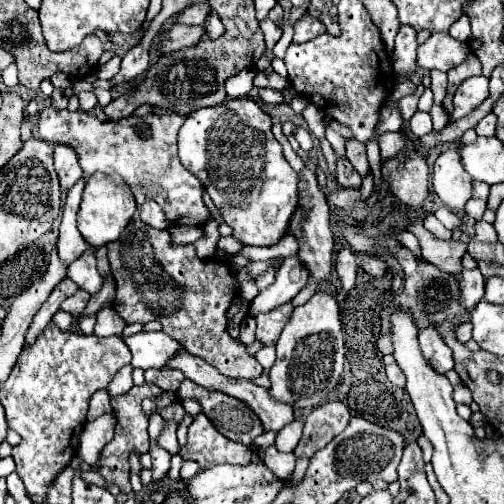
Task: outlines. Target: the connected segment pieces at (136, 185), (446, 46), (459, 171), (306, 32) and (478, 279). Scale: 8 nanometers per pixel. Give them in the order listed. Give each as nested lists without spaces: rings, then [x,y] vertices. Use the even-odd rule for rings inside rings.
[[[47,107],[39,113],[37,133],[39,139],[53,145],[67,145],[77,151],[79,165],[85,177],[95,171],[105,175],[121,175],[131,187],[139,205],[153,199],[161,205],[169,221],[183,221],[183,225],[203,227],[207,225],[207,207],[203,203],[203,185],[189,173],[177,157],[177,133],[185,117],[177,113],[153,113],[147,117],[135,117],[121,121],[99,121],[93,113],[85,111],[57,111]],[[137,129],[143,129],[143,137]]]
[[[435,33],[417,47],[417,67],[449,71],[469,55],[467,43],[455,41],[449,33]]]
[[[459,145],[443,151],[433,165],[433,189],[453,211],[461,211],[471,197],[471,177],[461,165]]]
[[[305,13],[295,25],[295,35],[293,35],[293,43],[305,43],[311,41],[317,35],[325,33],[325,25],[321,25],[321,21],[317,21],[315,17],[311,17],[309,13]]]
[[[479,267],[463,269],[461,271],[461,301],[467,309],[473,309],[485,295],[485,277],[481,275]]]

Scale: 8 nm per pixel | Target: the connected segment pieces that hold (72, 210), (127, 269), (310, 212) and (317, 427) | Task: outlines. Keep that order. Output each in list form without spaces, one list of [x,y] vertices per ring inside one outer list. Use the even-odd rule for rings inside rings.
[[[81,179],[65,199],[65,209],[63,209],[63,221],[61,221],[61,231],[59,231],[59,241],[57,241],[57,253],[65,267],[69,267],[75,259],[79,259],[87,249],[87,241],[81,237],[77,229],[77,211],[81,203],[81,193],[83,193],[85,179]]]
[[[139,213],[121,237],[107,245],[111,273],[117,281],[119,315],[125,323],[159,321],[163,331],[181,341],[191,355],[205,359],[227,377],[255,379],[263,367],[255,355],[247,353],[247,345],[233,339],[225,329],[225,309],[239,293],[239,285],[231,275],[231,265],[221,259],[201,261],[193,245],[171,243],[169,231],[159,231],[145,225]]]
[[[303,169],[299,173],[299,195],[301,195],[301,205],[297,213],[293,215],[293,221],[289,223],[289,233],[293,233],[299,239],[299,261],[309,273],[309,283],[293,297],[293,307],[299,307],[307,303],[315,293],[317,287],[329,279],[331,269],[333,269],[333,231],[331,231],[331,211],[325,201],[323,191],[317,185],[317,177],[311,169]],[[303,209],[307,209],[307,215],[303,215]]]
[[[335,401],[313,409],[305,419],[305,429],[301,441],[295,447],[295,457],[311,459],[319,449],[323,449],[337,433],[341,433],[351,419],[349,405]]]

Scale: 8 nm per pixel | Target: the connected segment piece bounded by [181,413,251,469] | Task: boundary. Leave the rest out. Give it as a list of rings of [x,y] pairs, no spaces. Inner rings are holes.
[[[199,413],[193,423],[189,425],[187,443],[181,449],[183,459],[193,459],[201,465],[201,469],[209,469],[219,463],[237,463],[245,465],[249,463],[251,449],[243,443],[233,443],[227,437],[223,437],[211,421]]]

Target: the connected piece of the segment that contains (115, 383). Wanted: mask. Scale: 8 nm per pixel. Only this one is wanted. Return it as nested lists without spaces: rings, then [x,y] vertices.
[[[125,365],[115,377],[113,377],[113,381],[109,383],[109,393],[111,393],[111,397],[117,397],[117,395],[121,395],[121,393],[126,393],[131,389],[134,385],[133,378],[133,365]]]

